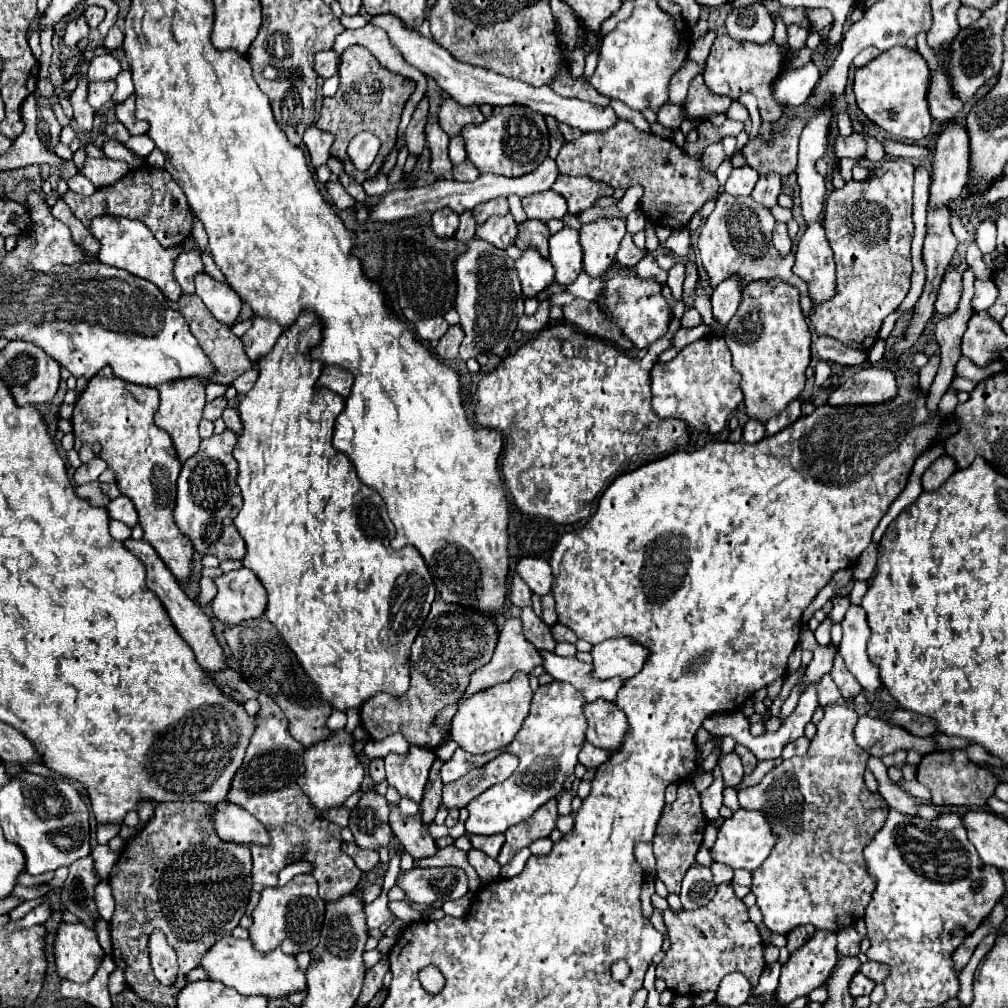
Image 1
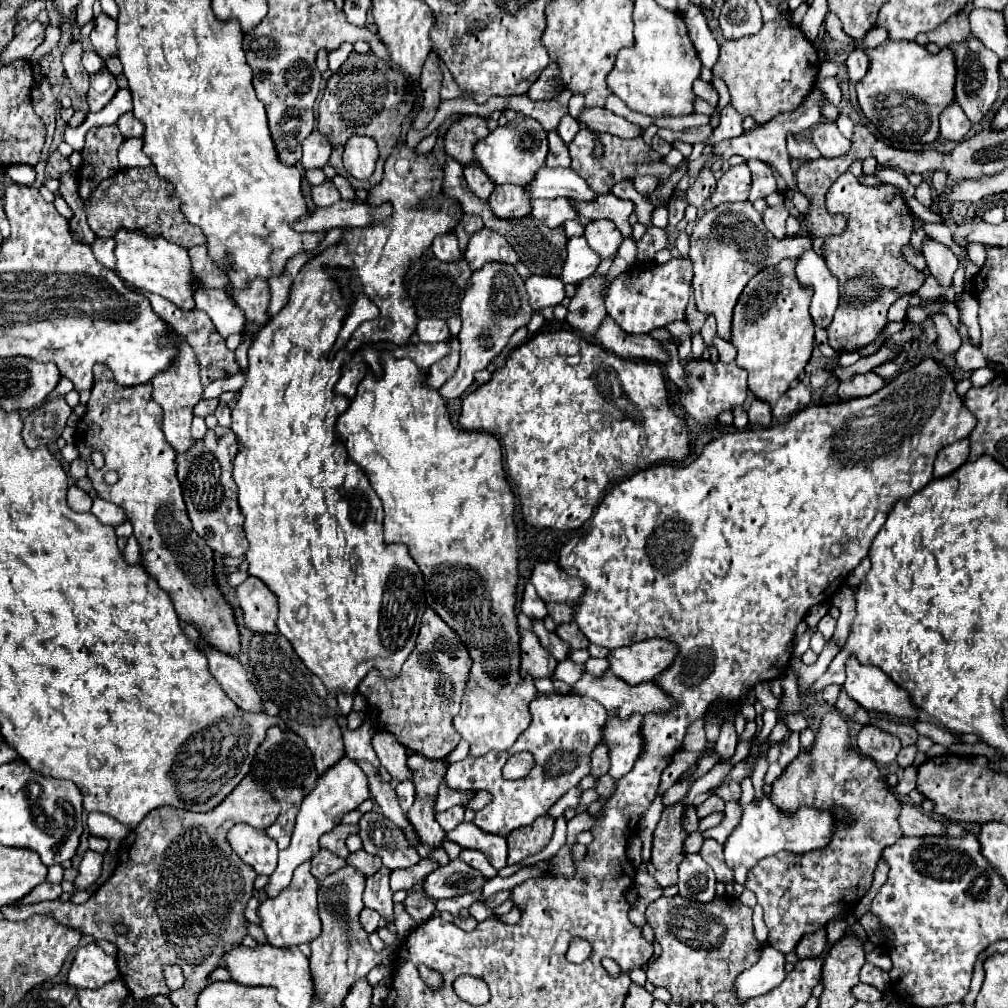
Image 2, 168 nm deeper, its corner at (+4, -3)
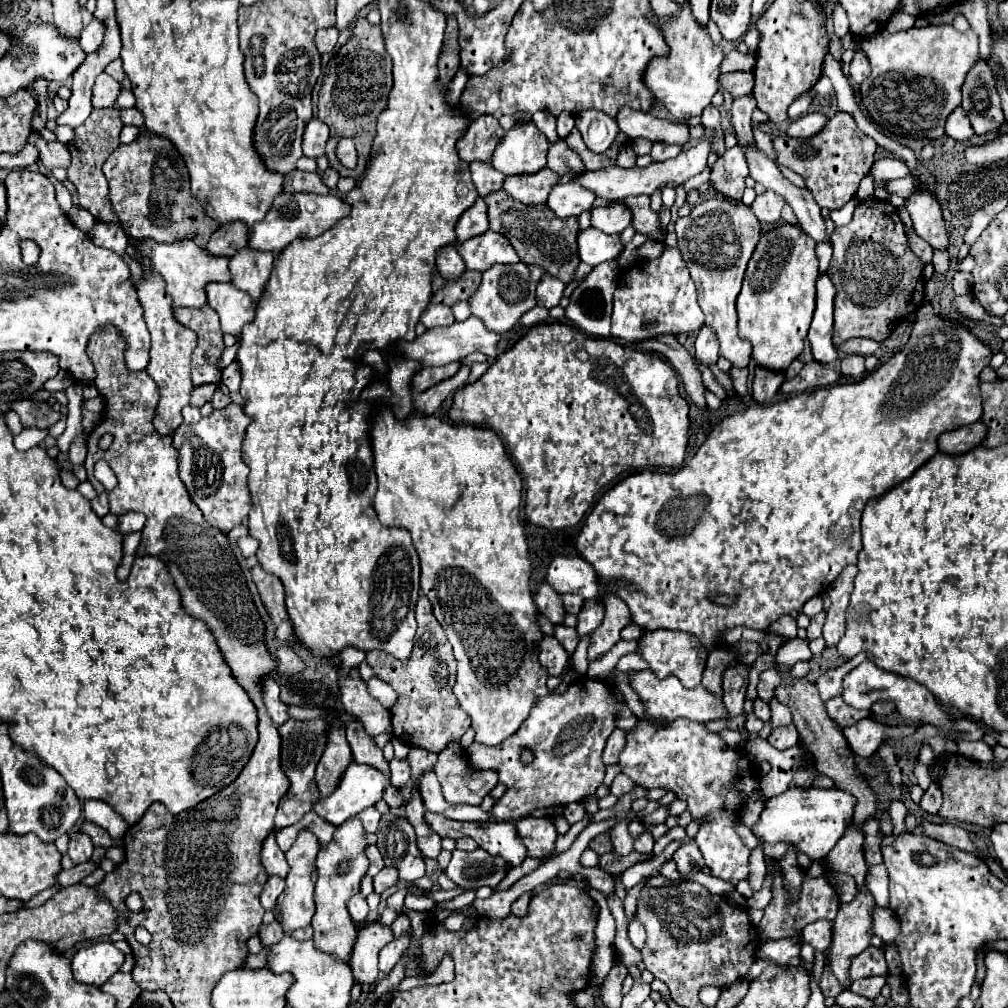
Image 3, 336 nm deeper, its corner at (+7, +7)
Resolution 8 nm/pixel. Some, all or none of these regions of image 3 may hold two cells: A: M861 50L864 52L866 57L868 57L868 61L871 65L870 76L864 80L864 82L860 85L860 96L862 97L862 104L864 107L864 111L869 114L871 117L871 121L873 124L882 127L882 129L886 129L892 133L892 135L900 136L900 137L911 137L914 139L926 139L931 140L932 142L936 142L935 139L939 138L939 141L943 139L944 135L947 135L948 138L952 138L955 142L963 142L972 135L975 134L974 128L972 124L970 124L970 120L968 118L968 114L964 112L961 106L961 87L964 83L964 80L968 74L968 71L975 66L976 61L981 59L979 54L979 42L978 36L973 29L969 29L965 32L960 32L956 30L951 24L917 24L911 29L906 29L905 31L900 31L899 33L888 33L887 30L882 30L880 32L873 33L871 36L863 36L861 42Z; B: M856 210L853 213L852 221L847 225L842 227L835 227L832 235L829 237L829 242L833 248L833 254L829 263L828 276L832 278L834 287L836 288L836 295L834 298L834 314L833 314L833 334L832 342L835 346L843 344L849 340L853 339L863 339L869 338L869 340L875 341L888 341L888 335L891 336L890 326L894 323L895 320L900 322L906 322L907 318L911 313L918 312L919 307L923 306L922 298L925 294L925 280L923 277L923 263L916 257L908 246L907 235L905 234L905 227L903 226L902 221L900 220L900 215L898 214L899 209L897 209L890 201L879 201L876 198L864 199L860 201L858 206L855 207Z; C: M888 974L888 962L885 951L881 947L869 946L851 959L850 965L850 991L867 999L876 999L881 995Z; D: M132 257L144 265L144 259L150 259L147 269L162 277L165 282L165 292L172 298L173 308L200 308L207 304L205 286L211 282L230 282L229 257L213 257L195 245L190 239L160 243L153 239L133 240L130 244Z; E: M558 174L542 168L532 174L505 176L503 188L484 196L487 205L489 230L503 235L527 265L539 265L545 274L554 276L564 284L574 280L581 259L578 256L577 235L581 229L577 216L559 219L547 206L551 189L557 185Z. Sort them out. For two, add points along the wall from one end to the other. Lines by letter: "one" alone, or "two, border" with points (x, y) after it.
A: two, border (960, 106), (958, 105), (946, 117), (943, 127), (945, 134)
B: one
C: two, border (884, 976), (872, 975), (851, 982)
D: one
E: two, border (501, 190), (515, 200), (525, 204), (545, 204)

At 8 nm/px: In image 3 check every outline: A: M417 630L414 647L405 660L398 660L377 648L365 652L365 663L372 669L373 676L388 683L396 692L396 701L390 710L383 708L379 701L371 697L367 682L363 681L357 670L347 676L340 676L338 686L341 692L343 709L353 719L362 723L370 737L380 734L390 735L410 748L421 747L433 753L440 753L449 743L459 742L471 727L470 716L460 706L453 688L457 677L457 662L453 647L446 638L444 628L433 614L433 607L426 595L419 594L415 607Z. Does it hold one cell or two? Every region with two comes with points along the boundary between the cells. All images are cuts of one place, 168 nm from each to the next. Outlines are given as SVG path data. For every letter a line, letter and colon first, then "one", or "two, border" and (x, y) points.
A: two, border (390, 710), (391, 732), (395, 737)

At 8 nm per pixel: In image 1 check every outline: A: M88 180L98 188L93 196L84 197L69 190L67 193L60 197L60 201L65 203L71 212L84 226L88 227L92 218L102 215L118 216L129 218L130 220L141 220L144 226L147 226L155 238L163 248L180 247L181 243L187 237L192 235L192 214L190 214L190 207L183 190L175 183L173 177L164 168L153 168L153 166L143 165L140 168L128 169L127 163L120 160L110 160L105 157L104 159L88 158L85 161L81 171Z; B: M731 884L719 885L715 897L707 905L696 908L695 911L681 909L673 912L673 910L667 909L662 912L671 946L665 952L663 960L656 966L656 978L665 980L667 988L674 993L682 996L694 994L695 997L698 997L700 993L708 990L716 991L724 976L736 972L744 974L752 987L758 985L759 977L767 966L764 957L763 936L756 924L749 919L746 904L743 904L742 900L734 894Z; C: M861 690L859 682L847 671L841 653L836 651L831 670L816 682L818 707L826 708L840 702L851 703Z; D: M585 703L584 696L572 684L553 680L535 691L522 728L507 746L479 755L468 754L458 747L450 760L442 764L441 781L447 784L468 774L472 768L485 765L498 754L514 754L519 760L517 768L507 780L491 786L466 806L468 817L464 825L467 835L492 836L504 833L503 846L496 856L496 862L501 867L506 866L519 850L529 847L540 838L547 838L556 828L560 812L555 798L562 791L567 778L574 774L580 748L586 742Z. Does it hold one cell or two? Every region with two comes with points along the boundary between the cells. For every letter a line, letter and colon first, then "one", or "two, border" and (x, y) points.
A: two, border (128, 169), (119, 179), (98, 188)
B: one
C: two, border (829, 673), (830, 678), (838, 687), (843, 701)
D: two, border (554, 798), (551, 797), (530, 816), (508, 828), (504, 833)

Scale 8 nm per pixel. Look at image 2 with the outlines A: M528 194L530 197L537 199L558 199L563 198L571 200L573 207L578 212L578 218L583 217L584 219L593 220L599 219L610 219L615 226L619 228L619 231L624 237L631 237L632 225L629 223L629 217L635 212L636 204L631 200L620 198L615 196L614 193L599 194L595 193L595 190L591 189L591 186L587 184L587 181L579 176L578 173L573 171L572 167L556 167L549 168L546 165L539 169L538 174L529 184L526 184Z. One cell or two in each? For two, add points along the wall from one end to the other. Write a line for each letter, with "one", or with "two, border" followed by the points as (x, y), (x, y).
A: two, border (600, 195), (593, 201), (572, 202)

